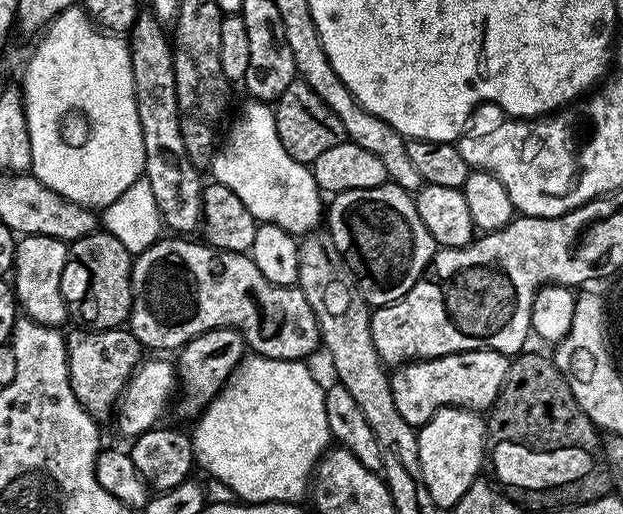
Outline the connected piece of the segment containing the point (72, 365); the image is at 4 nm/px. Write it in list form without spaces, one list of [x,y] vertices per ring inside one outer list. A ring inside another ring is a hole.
[[[82,328],[66,335],[69,380],[77,400],[91,413],[92,418],[112,417],[113,403],[141,361],[141,347],[130,329],[92,330]]]

